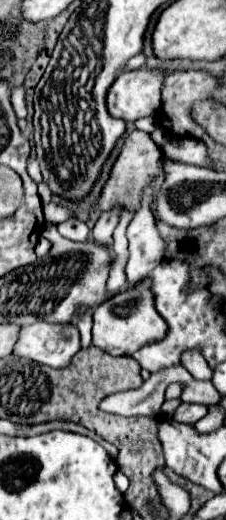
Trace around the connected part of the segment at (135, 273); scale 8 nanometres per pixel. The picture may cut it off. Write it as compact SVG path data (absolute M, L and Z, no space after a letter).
M151 187L144 189L142 205L139 211L133 216L133 220L127 226L127 240L129 240L129 260L127 260L127 282L137 282L143 276L151 274L151 270L163 260L163 252L165 252L165 242L161 240L161 236L157 234L155 219L150 210L150 202L153 190Z

